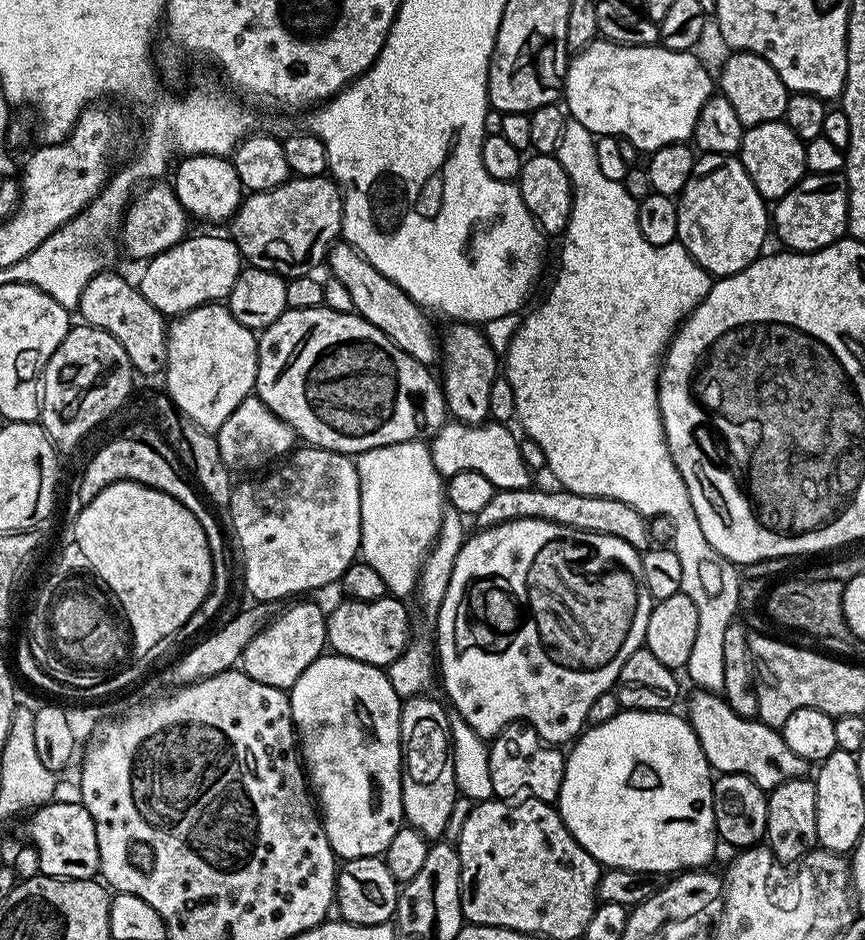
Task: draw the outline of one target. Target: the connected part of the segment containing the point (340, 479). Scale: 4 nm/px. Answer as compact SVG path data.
M300 446L295 449L279 465L277 472L265 471L261 480L244 480L235 485L232 497L226 509L227 515L232 515L232 528L236 531L236 540L240 543L240 552L244 555L244 584L248 592L256 602L273 602L280 600L283 596L296 598L299 592L312 592L315 588L324 588L327 584L335 585L345 570L352 564L357 563L360 550L360 483L358 482L358 470L356 461L351 455L342 452L331 452L325 448L313 448L311 446Z

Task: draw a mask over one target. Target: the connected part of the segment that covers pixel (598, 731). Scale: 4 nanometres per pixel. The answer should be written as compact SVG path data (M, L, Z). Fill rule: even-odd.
M621 710L614 718L610 718L601 724L592 724L571 745L572 753L567 753L564 761L564 781L560 787L558 797L558 811L564 824L570 830L570 834L580 844L585 852L590 853L605 869L620 869L622 871L642 872L672 872L680 874L685 870L700 870L704 864L716 852L718 837L716 835L716 819L714 818L714 806L712 805L712 785L714 783L713 769L708 766L708 759L704 756L702 746L696 737L696 731L687 719L675 716L675 711L666 712L633 712Z

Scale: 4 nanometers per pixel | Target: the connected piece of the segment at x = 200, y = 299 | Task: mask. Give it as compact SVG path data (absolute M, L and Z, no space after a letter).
M227 235L191 236L147 261L143 265L144 273L138 279L140 293L146 302L168 318L183 316L203 304L227 301L242 267L238 246Z

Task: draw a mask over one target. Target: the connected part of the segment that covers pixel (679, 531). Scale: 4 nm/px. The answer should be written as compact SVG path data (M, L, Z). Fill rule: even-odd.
M569 119L561 134L560 144L554 153L557 160L566 170L566 174L572 183L572 209L568 219L568 227L562 233L564 249L560 252L560 273L556 276L556 285L548 292L548 297L540 304L537 312L532 312L521 319L520 328L517 329L510 342L506 355L502 360L502 372L507 377L514 392L514 406L516 407L515 419L524 427L523 435L527 439L538 444L539 449L545 455L547 471L552 471L552 476L557 480L559 487L565 492L582 494L583 496L605 496L614 498L618 502L626 502L626 506L634 506L646 518L652 516L669 516L672 519L672 528L676 531L674 547L678 554L678 562L682 562L682 586L681 592L685 592L698 606L698 635L694 638L694 646L690 650L690 658L686 665L686 673L697 685L697 689L713 694L719 693L724 686L724 663L722 662L722 645L725 643L726 626L730 626L737 619L740 612L740 584L742 572L731 560L727 560L710 542L706 542L706 534L702 534L702 526L698 526L698 514L694 514L694 506L690 502L690 494L686 490L686 482L682 482L682 474L678 474L678 466L674 466L674 458L670 458L668 443L664 437L664 427L660 417L658 406L658 386L660 384L660 365L664 359L664 353L668 351L668 343L676 335L685 316L693 312L706 298L706 294L712 289L714 277L711 272L705 270L696 261L684 245L679 242L670 244L651 244L640 229L637 197L632 197L624 189L625 185L618 180L606 178L602 170L598 170L598 154L596 153L597 137L593 136L586 126L578 121Z

